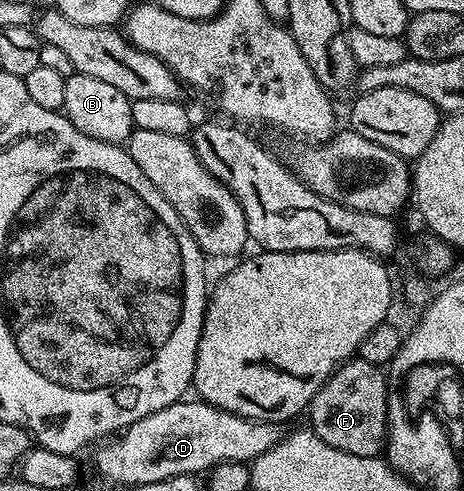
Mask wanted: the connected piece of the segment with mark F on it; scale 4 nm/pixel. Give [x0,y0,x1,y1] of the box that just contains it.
[307,357,389,457]

